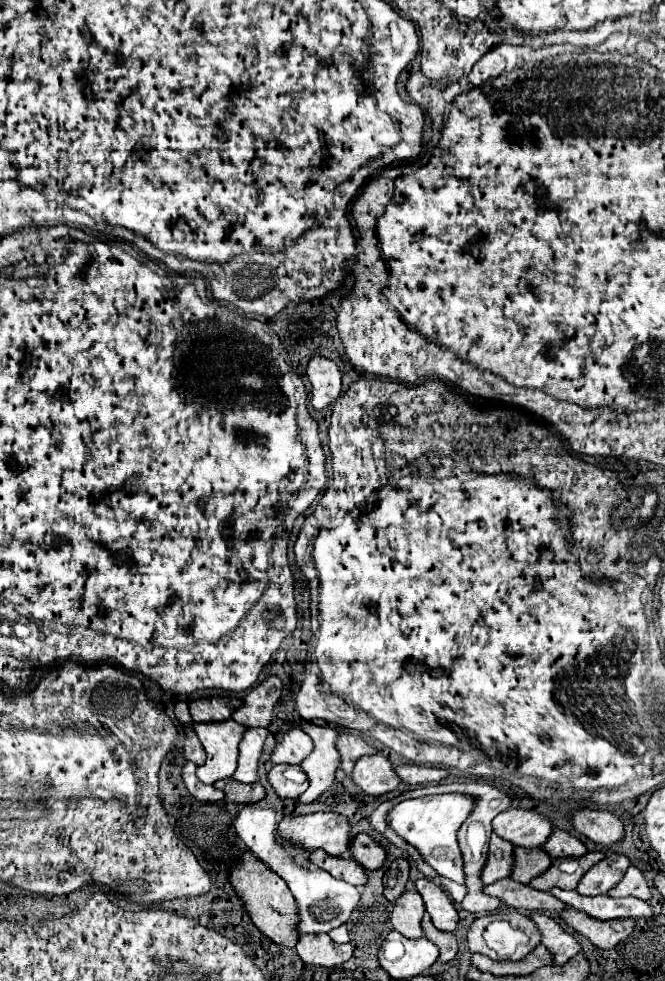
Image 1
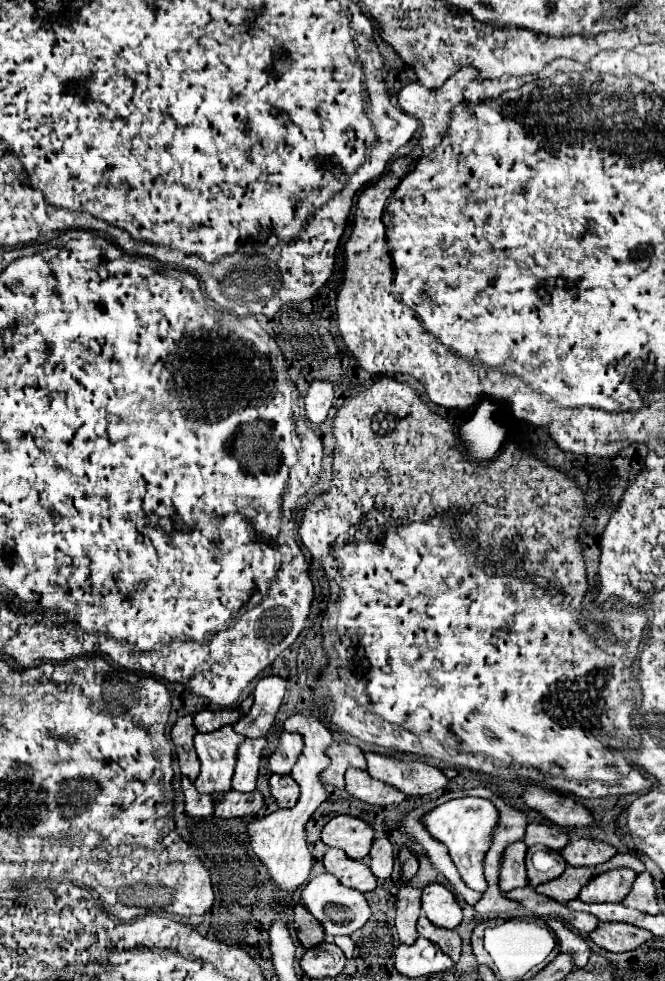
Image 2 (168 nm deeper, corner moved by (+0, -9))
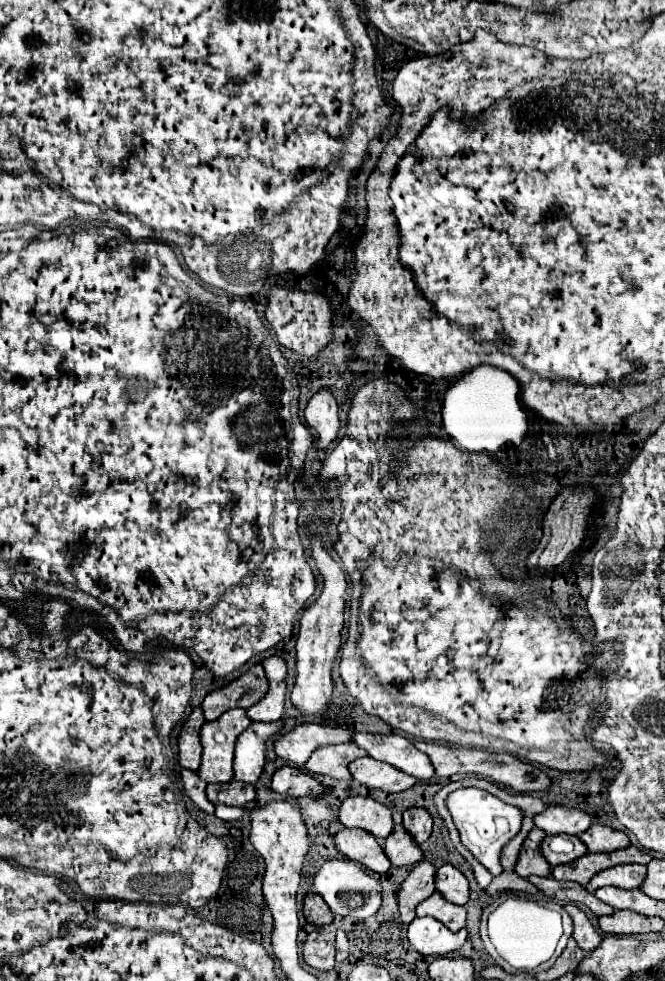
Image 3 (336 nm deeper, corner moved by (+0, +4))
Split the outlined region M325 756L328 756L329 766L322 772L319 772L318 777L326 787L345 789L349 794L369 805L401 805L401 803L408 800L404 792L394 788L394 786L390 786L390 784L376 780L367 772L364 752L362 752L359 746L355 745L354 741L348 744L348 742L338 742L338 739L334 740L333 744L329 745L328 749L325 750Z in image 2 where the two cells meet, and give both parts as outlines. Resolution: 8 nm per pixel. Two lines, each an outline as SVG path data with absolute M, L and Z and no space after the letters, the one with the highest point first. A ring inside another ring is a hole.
M334 740L325 750L325 756L328 756L329 766L318 773L320 781L328 788L345 789L344 776L348 768L367 769L364 752L354 741L338 742Z
M350 767L345 776L345 790L365 804L388 806L401 805L408 797L404 792L390 784L376 780L367 769Z

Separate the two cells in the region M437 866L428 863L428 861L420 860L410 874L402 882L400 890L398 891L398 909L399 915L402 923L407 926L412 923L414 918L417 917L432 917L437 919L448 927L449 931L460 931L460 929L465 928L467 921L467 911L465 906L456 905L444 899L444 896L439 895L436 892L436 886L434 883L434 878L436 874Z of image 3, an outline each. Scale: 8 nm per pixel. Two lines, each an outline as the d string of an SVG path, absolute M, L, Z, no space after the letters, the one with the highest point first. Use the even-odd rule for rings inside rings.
M420 860L410 874L402 882L398 891L398 909L402 923L407 926L417 916L415 913L418 904L436 892L434 878L437 866Z
M438 892L432 893L428 899L416 907L417 917L432 917L448 927L449 931L460 931L465 928L467 911L465 906L456 905L444 899Z

